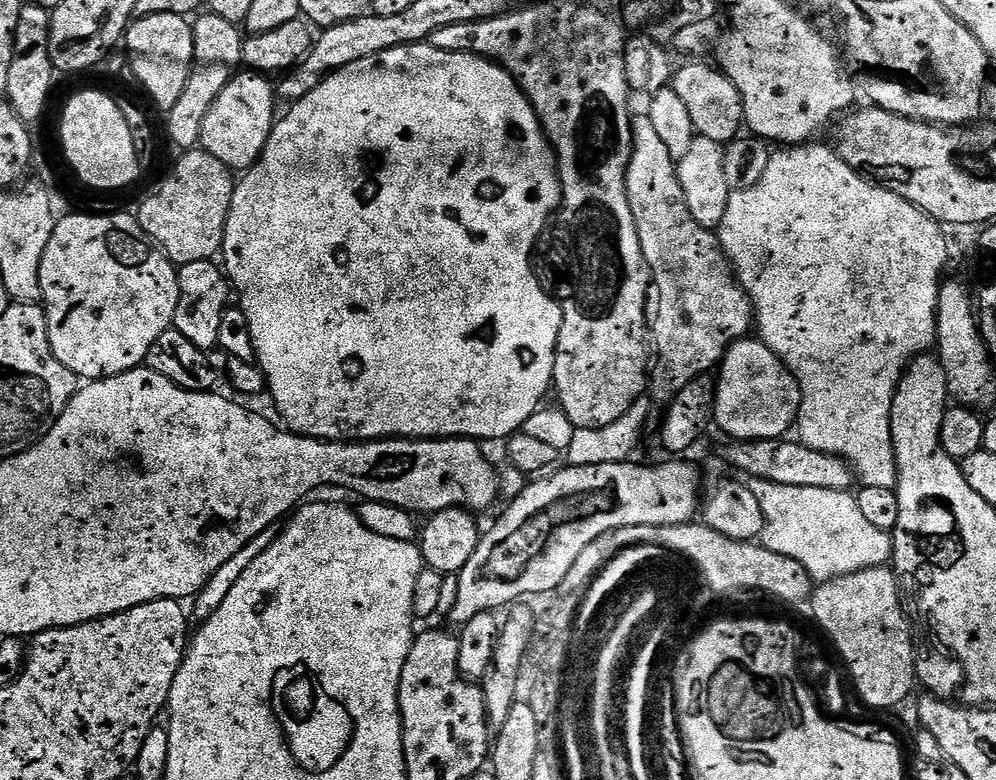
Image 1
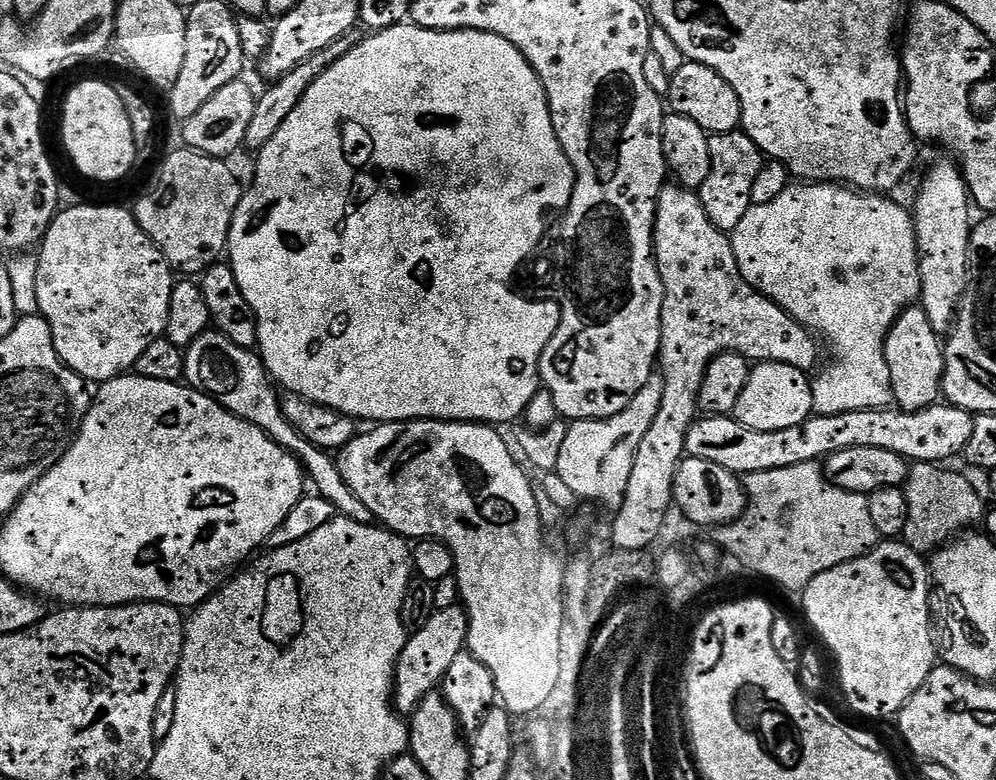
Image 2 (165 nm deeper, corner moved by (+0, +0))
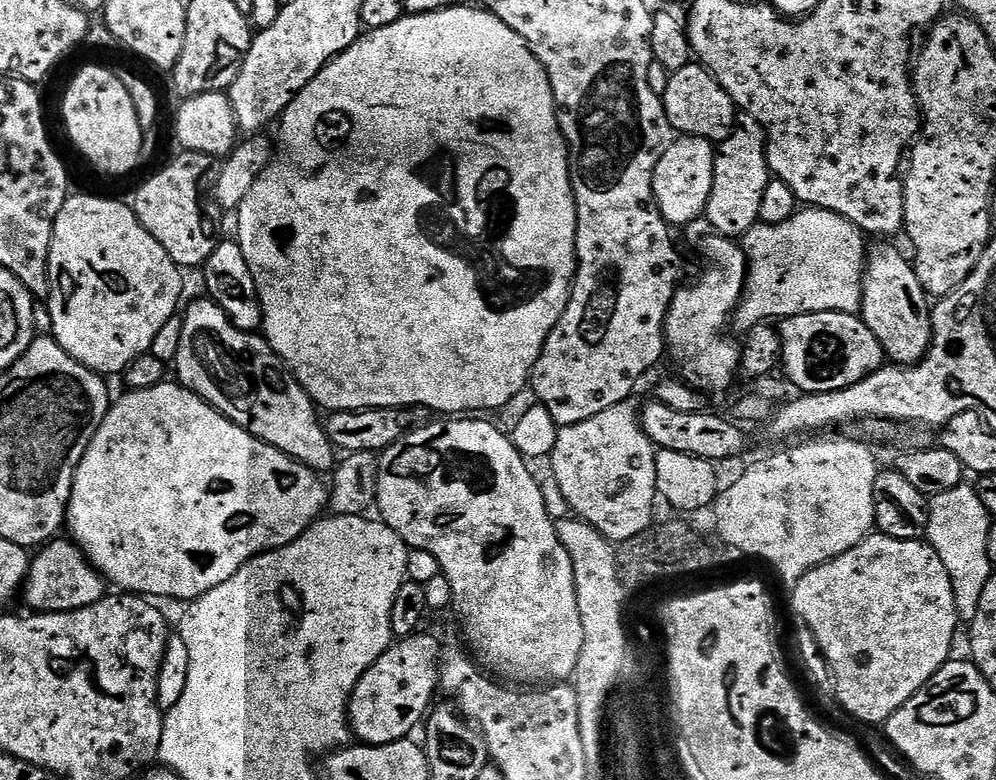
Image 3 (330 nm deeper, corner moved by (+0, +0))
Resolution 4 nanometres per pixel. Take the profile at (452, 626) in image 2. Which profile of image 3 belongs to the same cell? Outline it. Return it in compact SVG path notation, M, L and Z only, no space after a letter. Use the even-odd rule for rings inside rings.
M424 635L397 639L370 670L362 674L348 703L348 727L359 743L378 745L406 740L416 727L419 729L425 723L434 704L432 695L438 692L442 644Z

